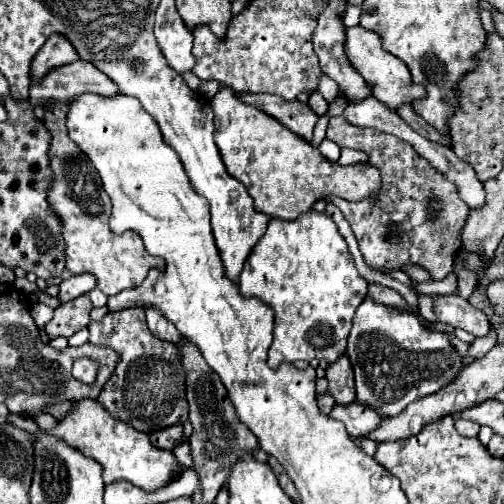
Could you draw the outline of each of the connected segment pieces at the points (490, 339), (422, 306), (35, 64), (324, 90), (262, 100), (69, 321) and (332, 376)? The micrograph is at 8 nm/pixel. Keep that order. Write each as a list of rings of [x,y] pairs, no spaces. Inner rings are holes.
[[[491,324],[491,332],[487,336],[481,336],[481,338],[475,338],[475,342],[471,344],[471,350],[469,350],[469,358],[477,360],[477,358],[483,358],[489,348],[497,342],[497,332],[495,332],[495,326]]]
[[[418,294],[418,309],[422,317],[429,322],[437,322],[432,306],[432,300],[429,296]]]
[[[57,34],[49,36],[47,44],[43,44],[43,48],[35,54],[35,60],[31,62],[31,76],[41,78],[49,68],[71,64],[75,60],[79,60],[79,54],[75,52],[75,48],[71,48],[71,42],[67,42],[67,38]]]
[[[321,76],[321,78],[319,78],[319,88],[317,88],[317,90],[323,94],[323,98],[325,98],[327,102],[333,102],[335,96],[337,96],[337,92],[339,92],[337,84],[335,84],[329,76]]]
[[[243,94],[241,100],[267,112],[269,116],[285,124],[291,132],[311,142],[311,134],[317,124],[317,114],[307,104],[301,104],[299,100],[287,102],[287,100],[281,100],[279,96],[269,96],[269,94],[251,94],[251,96]]]
[[[87,294],[61,304],[55,312],[53,318],[45,324],[45,332],[49,338],[57,338],[57,336],[65,336],[69,338],[71,334],[75,334],[77,330],[85,328],[89,324],[89,312],[91,312],[93,304],[89,300]]]
[[[343,354],[337,362],[329,364],[327,368],[329,392],[337,404],[347,406],[355,402],[355,384],[353,384],[353,368],[349,358]]]

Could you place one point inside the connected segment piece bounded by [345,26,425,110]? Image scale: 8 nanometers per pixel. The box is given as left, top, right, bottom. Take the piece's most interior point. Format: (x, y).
(391, 81)

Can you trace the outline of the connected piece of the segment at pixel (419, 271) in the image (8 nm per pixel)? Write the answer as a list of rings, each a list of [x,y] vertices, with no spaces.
[[[405,266],[403,272],[405,272],[411,280],[415,280],[415,282],[431,282],[429,272],[427,272],[425,268],[421,268],[421,266]]]

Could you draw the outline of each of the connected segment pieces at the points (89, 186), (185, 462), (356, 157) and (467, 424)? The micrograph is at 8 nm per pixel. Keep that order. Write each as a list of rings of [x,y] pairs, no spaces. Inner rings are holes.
[[[49,100],[49,106],[45,110],[45,118],[43,118],[43,124],[45,128],[51,132],[51,148],[49,148],[49,168],[53,172],[53,182],[51,182],[51,188],[47,192],[47,200],[51,204],[51,208],[55,210],[55,214],[59,216],[61,220],[61,226],[63,226],[63,240],[65,240],[65,264],[67,268],[73,272],[73,274],[83,274],[83,272],[89,272],[97,278],[97,288],[101,292],[105,292],[107,296],[113,296],[125,288],[137,288],[145,276],[147,276],[147,270],[157,266],[157,268],[163,268],[163,258],[157,258],[157,256],[151,256],[145,246],[143,246],[143,240],[139,238],[137,232],[123,232],[121,236],[115,236],[109,228],[109,214],[111,214],[111,202],[109,202],[109,196],[105,194],[103,190],[103,184],[99,180],[99,174],[95,172],[91,160],[81,152],[77,150],[75,154],[69,152],[73,150],[73,142],[71,138],[65,134],[67,128],[65,128],[65,120],[67,120],[67,112],[69,112],[69,106],[71,106],[71,100],[65,100],[65,102],[59,102],[59,100]]]
[[[188,442],[178,444],[172,452],[185,468],[190,468],[192,466],[193,460]]]
[[[343,148],[338,163],[342,166],[349,164],[357,164],[357,162],[367,162],[367,154],[361,150],[351,150],[351,148]]]
[[[455,420],[455,428],[461,436],[477,436],[479,432],[479,424],[471,420]]]

